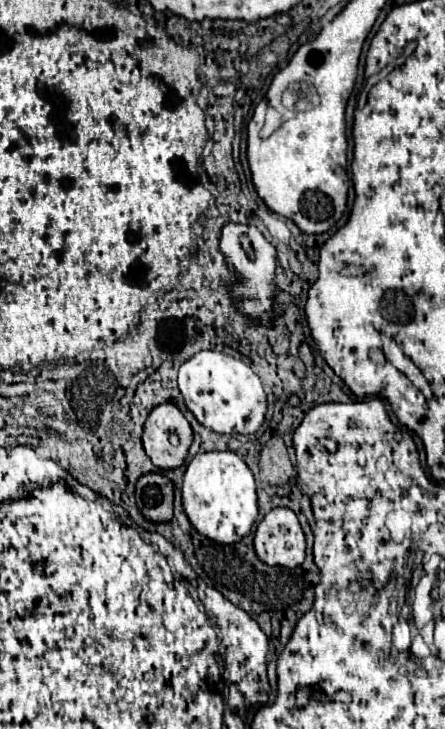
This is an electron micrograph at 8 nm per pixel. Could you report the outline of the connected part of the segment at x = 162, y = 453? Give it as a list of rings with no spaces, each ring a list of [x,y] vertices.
[[[173,403],[157,405],[143,425],[145,453],[159,469],[183,465],[191,441],[191,425]]]

